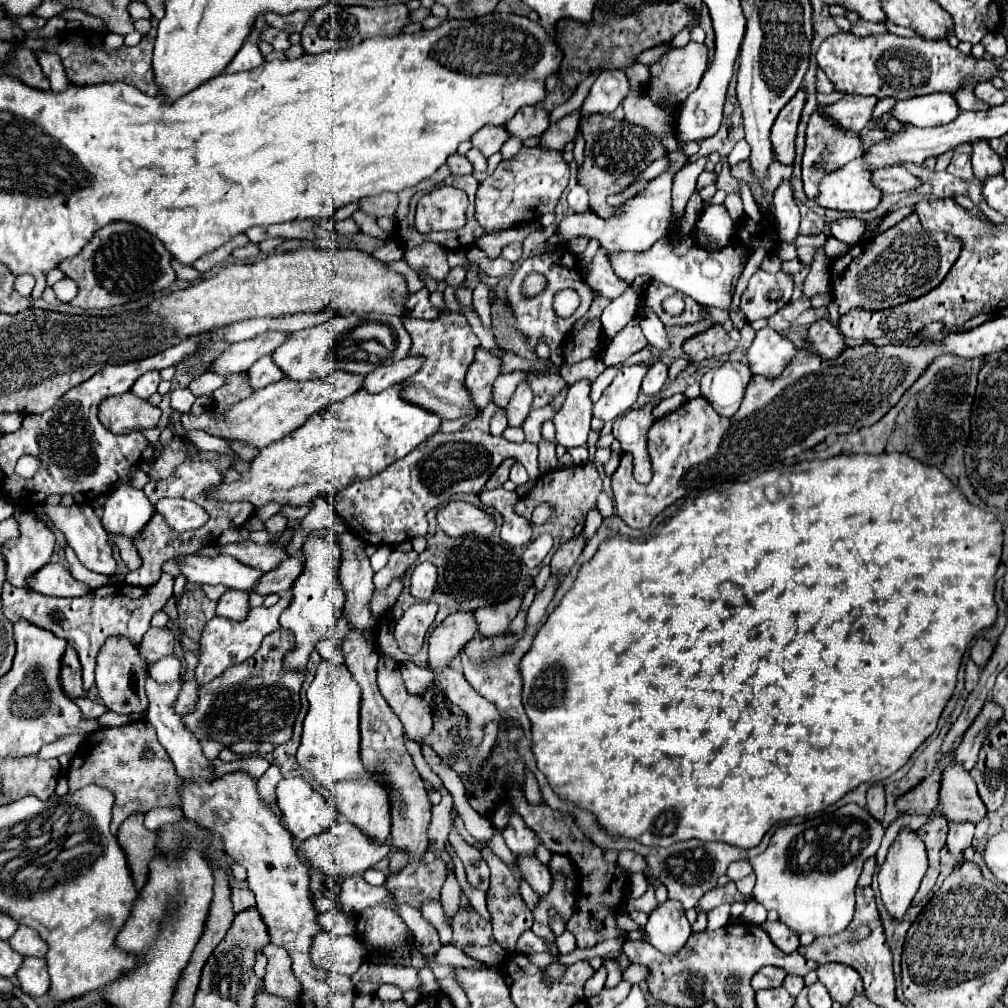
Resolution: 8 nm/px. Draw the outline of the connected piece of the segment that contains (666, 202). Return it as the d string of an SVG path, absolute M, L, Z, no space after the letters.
M682 148L668 152L668 170L658 174L654 180L650 180L640 192L636 192L634 198L630 198L624 208L610 218L600 218L596 214L582 212L582 214L570 214L566 216L558 228L554 230L558 236L562 236L564 242L574 240L576 236L594 236L600 240L602 246L606 246L608 252L644 252L648 250L658 238L666 234L666 228L670 224L670 208L672 208L672 198L670 198L670 188L672 188L672 178L674 174L686 166L688 156L684 154Z

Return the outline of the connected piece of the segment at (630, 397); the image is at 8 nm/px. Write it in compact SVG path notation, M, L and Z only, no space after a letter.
M636 364L636 366L622 366L612 380L612 384L604 390L600 400L592 408L592 416L600 418L602 422L612 422L620 414L628 412L640 392L640 382L646 374L648 366L646 364Z

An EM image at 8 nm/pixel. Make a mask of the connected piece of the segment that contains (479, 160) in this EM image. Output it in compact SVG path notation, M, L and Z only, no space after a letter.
M472 148L472 150L468 150L466 158L468 158L468 160L470 160L470 164L474 166L474 170L478 170L478 172L486 170L486 158L482 156L482 152L480 152L478 148Z

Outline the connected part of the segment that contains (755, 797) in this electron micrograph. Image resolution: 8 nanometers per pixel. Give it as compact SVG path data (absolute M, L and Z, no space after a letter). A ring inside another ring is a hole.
M840 454L828 460L810 460L796 464L786 470L788 478L773 480L773 471L767 476L767 472L760 474L745 482L735 482L724 492L711 488L704 490L696 498L687 498L674 516L664 518L648 536L642 538L630 538L630 536L612 536L598 546L600 550L594 554L594 558L580 566L578 578L574 580L572 588L564 594L560 604L550 612L548 620L538 628L530 650L520 660L520 676L522 676L522 702L524 710L532 724L532 748L536 766L540 772L544 772L550 788L566 802L572 802L576 806L582 806L584 810L592 812L598 826L614 836L614 838L630 838L644 846L670 846L678 840L702 840L702 842L726 842L738 848L754 848L760 844L764 834L776 824L784 820L792 820L796 816L808 816L820 810L826 810L830 804L838 802L844 794L858 788L862 782L878 782L880 770L882 780L892 776L898 768L902 768L912 752L936 730L938 718L942 714L942 708L952 696L952 690L956 686L956 674L960 660L964 656L964 650L968 642L974 638L974 634L982 628L988 628L996 622L996 602L994 602L994 574L1000 564L1002 554L1002 524L996 520L994 514L980 510L972 506L960 492L956 484L952 484L938 468L924 466L922 462L908 458L906 454ZM776 488L776 494L764 494L764 490Z

